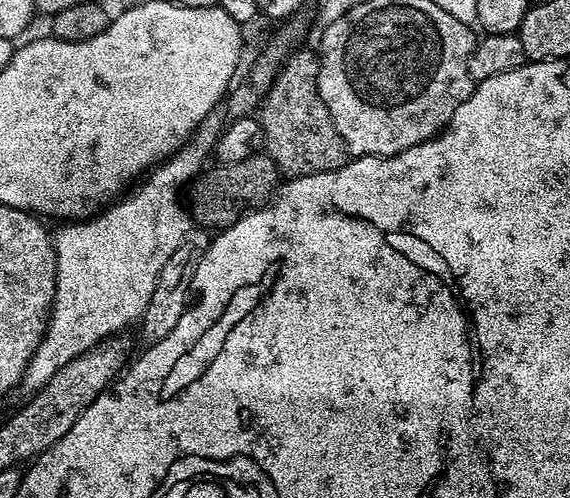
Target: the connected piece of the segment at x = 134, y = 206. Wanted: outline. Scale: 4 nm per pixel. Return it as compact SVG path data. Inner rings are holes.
M216 107L213 111L209 111L209 115L205 115L205 119L184 141L183 146L175 150L168 160L152 168L134 186L136 189L132 193L124 192L98 213L86 219L75 219L70 223L60 224L63 226L57 231L54 230L53 240L57 259L55 301L51 305L51 315L47 318L47 330L43 333L37 351L31 356L31 362L23 372L22 388L31 389L30 391L42 389L49 383L49 379L53 379L53 375L57 375L57 371L61 371L61 367L87 353L94 345L100 345L107 337L122 334L126 330L123 329L126 325L134 326L140 320L154 288L157 287L157 279L162 267L169 262L173 253L186 243L187 237L193 230L188 206L184 202L183 205L179 202L179 192L183 188L186 190L199 174L204 172L208 164L207 157L209 161L214 154L219 136L223 134L225 128L223 117L225 118L225 113L222 108Z

